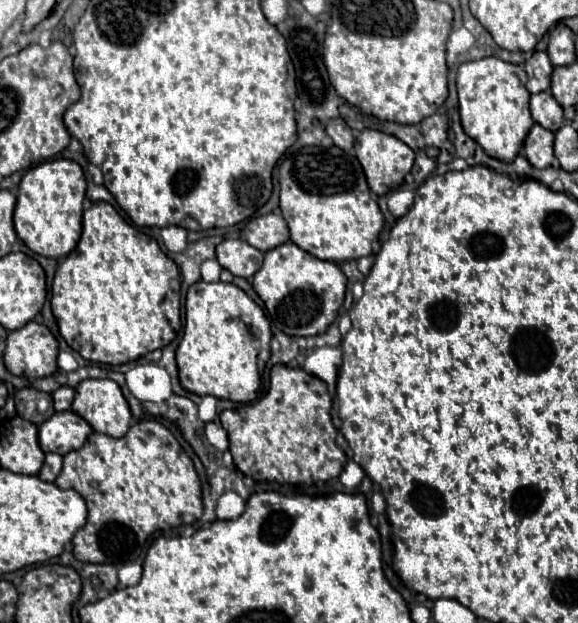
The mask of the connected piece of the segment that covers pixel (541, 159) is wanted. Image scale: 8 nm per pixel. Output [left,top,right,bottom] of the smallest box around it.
[525,124,553,168]

